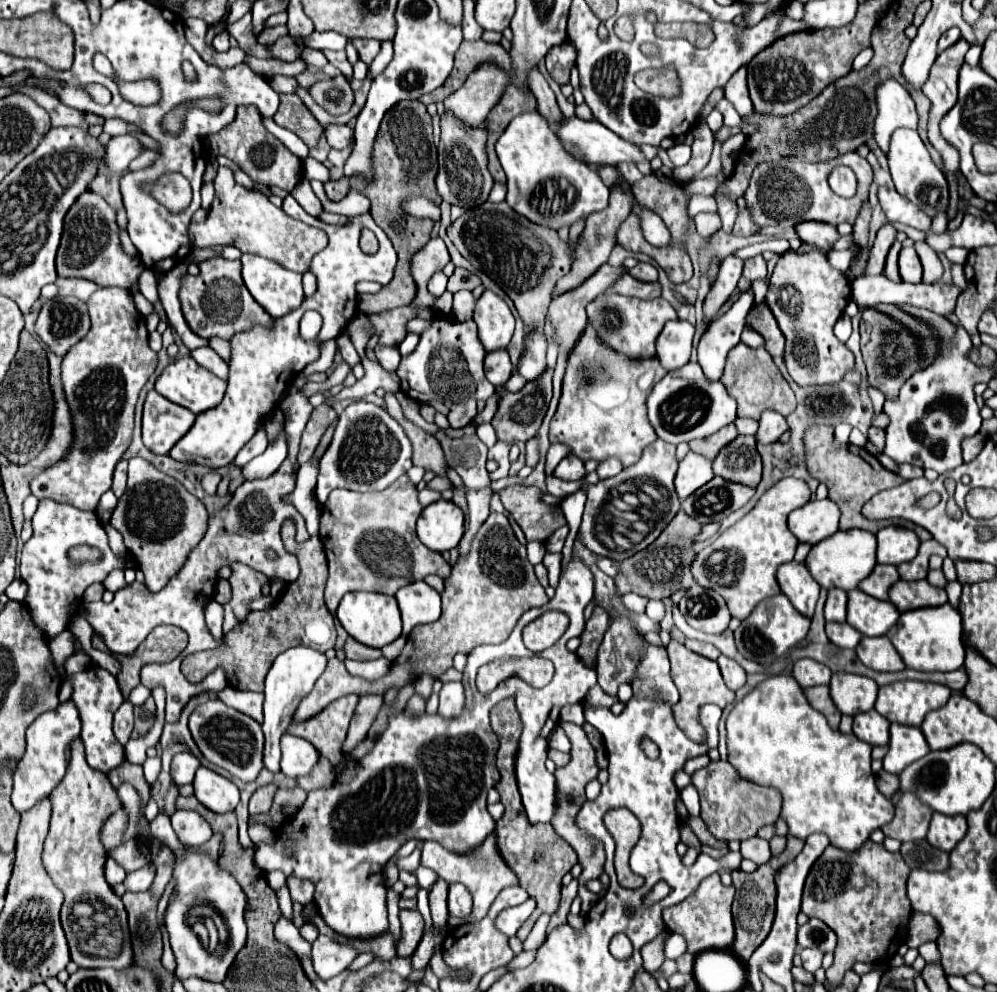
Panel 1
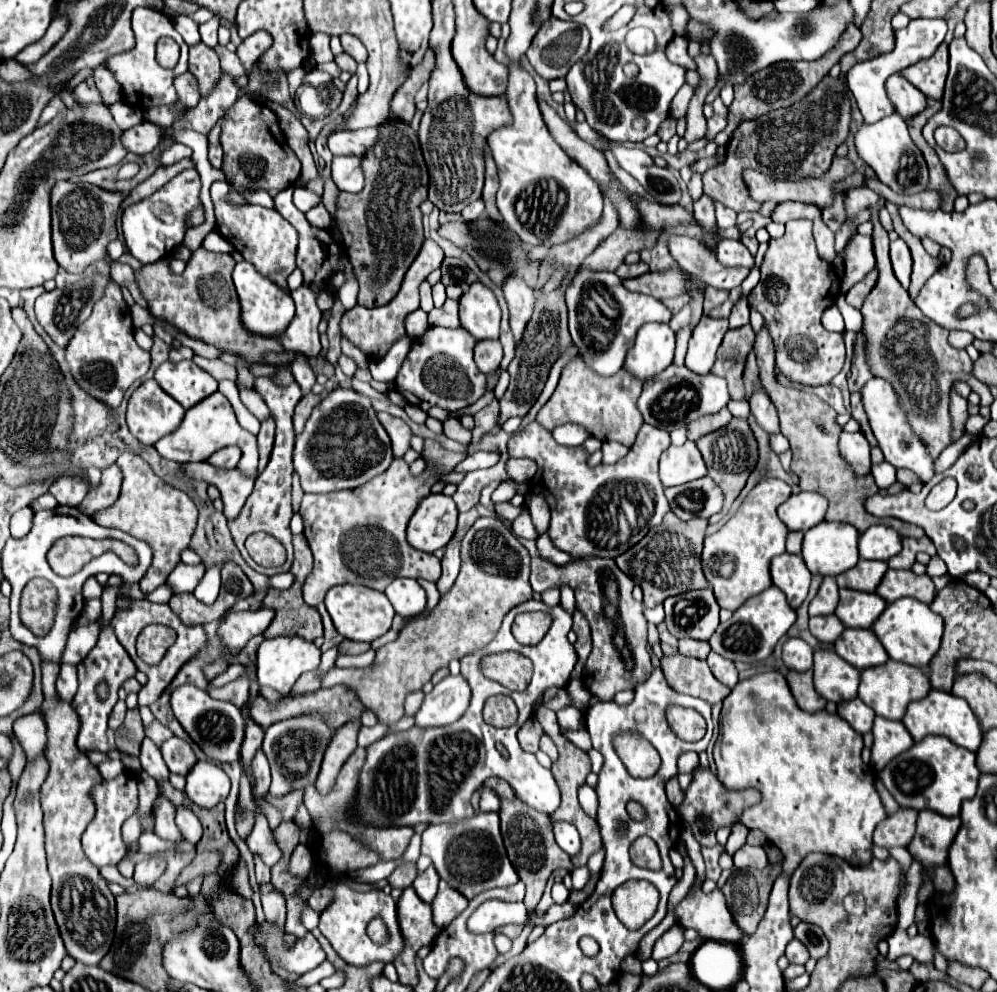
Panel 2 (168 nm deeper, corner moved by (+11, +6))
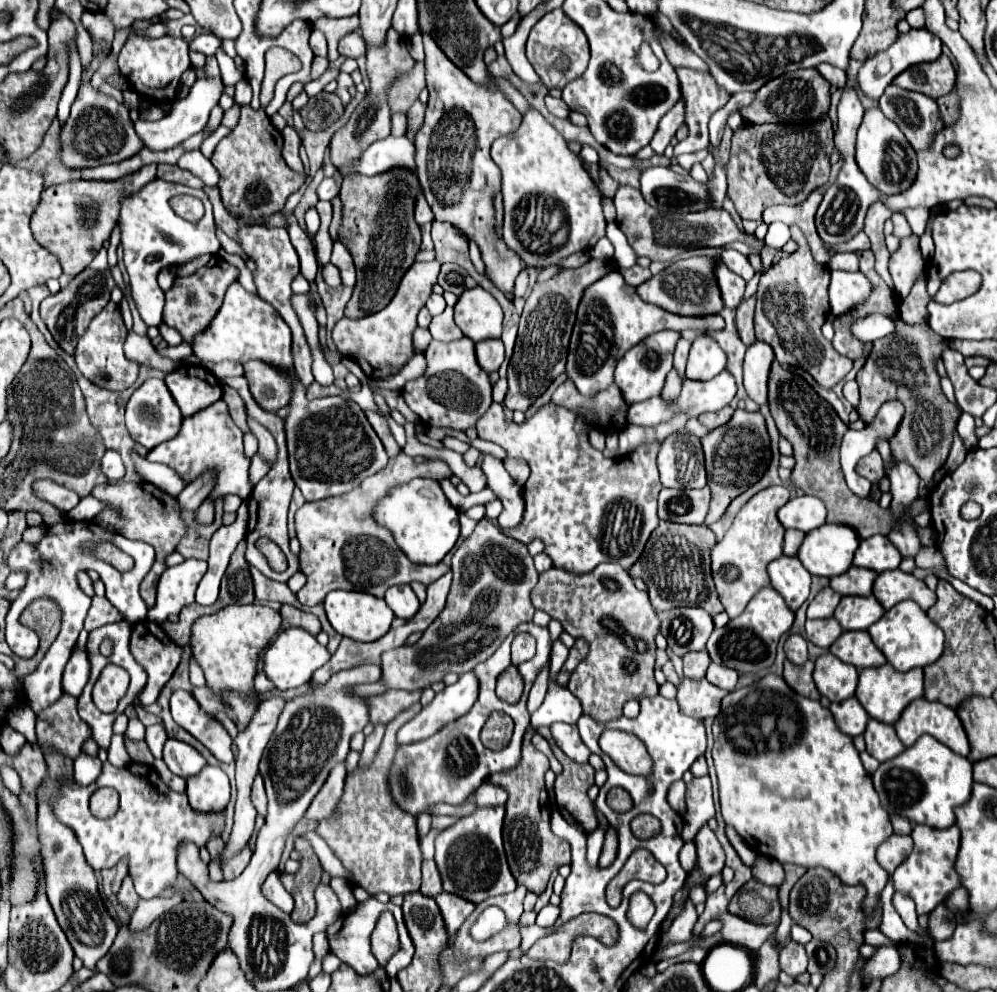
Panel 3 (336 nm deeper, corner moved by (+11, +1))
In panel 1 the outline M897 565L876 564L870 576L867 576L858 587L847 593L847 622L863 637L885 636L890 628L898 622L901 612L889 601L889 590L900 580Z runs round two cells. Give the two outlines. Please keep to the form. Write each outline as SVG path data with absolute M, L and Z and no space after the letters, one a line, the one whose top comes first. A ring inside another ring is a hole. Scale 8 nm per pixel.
M877 563L870 576L858 584L858 589L878 600L889 601L889 590L900 579L897 565Z
M858 587L847 593L847 622L863 637L885 636L900 616L890 601L873 598Z

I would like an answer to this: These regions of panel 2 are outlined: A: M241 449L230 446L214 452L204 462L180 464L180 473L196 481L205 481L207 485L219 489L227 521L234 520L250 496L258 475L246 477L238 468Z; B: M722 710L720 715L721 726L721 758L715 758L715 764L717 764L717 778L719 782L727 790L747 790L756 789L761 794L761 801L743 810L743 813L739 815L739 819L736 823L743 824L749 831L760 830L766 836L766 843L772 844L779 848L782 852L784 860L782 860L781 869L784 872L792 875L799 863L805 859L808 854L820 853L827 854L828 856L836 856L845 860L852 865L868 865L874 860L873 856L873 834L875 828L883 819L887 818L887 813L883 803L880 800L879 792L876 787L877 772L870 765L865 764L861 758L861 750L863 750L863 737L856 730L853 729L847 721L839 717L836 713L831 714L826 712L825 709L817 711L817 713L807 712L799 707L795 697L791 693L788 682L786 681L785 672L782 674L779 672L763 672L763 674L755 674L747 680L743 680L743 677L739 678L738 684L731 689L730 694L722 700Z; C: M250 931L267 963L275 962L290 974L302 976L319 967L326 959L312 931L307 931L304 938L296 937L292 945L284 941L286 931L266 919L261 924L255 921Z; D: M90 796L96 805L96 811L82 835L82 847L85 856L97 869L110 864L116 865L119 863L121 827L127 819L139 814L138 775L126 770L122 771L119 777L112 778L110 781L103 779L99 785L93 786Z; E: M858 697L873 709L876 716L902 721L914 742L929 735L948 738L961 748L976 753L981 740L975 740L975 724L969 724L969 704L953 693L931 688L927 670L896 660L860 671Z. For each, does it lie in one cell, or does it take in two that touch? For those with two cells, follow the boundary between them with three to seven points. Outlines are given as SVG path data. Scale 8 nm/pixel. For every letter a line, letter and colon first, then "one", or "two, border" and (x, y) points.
A: two, border (206, 461), (223, 469), (235, 467)
B: one
C: one
D: one
E: two, border (931, 688), (923, 697), (914, 699), (905, 708), (902, 720)

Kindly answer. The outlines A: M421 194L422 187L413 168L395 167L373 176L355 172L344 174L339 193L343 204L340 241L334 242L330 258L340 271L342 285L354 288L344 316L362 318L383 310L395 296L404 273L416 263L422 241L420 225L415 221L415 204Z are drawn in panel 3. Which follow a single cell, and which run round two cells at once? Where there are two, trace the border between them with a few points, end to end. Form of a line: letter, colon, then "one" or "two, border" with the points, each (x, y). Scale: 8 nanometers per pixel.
A: two, border (339, 242), (346, 248), (352, 258), (355, 267), (354, 287)

